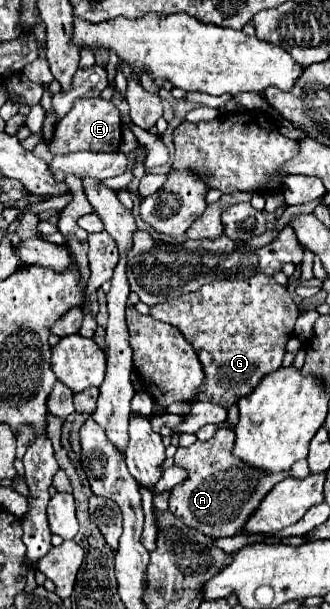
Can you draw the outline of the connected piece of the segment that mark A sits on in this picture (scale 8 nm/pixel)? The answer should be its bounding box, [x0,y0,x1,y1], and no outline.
[169,429,289,539]

